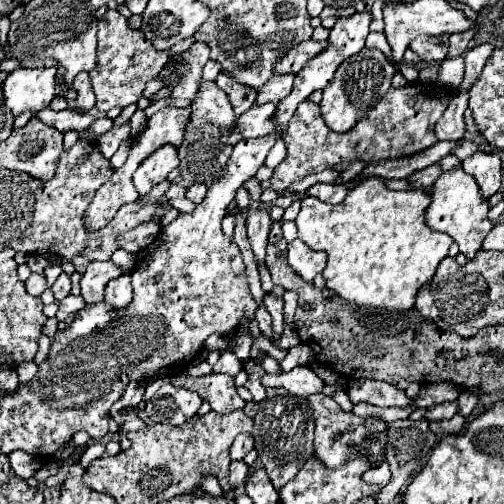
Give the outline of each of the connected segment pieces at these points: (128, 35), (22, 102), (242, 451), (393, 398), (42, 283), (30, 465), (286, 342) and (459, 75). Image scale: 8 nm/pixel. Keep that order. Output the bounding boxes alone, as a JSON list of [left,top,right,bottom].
[[90,9,170,111],[4,67,56,115],[230,433,254,459],[348,379,412,407],[24,273,48,297],[8,451,44,479],[280,325,298,349],[438,57,464,89]]

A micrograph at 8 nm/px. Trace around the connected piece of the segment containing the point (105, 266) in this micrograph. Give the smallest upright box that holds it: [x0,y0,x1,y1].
[80,261,120,305]

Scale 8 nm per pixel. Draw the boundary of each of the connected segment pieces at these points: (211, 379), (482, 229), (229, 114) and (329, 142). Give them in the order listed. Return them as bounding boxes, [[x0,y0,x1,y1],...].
[[170,373,244,415],[426,167,494,259],[178,81,236,187],[272,83,452,193]]

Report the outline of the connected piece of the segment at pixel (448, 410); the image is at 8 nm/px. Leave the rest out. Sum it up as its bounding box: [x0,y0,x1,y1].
[424,401,458,421]

